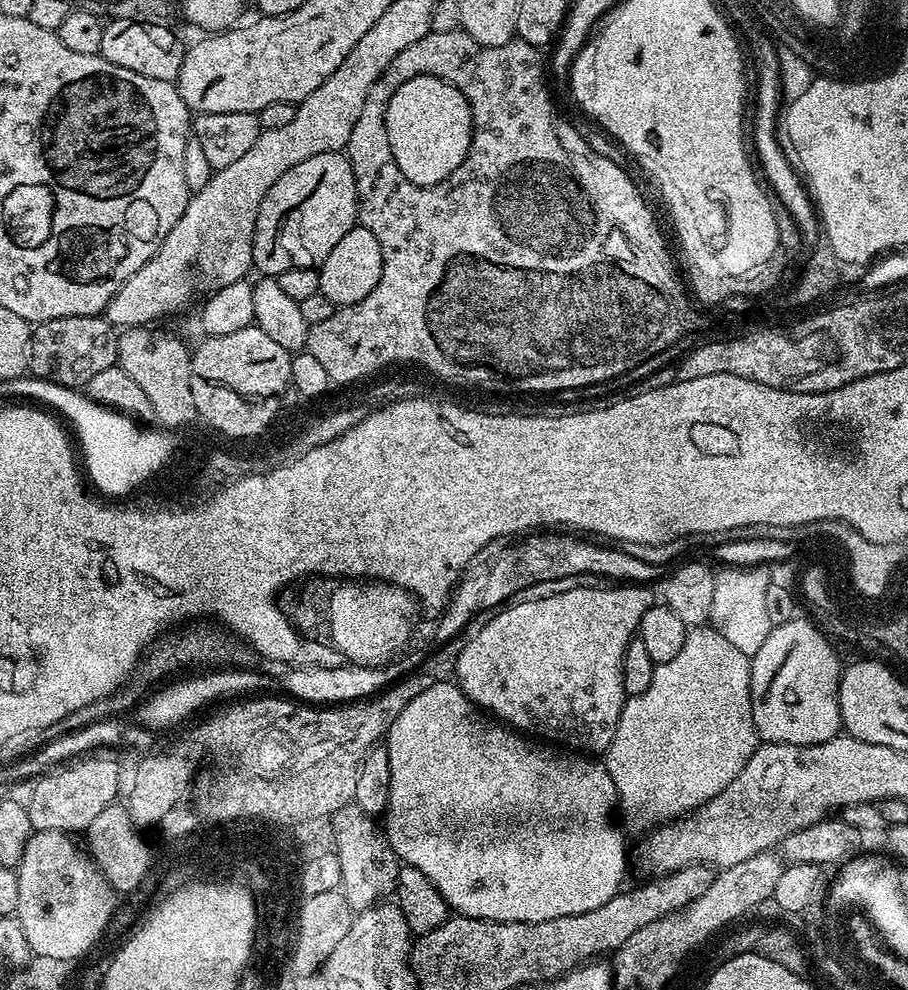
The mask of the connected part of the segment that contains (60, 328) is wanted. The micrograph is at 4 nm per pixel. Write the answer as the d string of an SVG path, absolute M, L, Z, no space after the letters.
M103 315L54 318L33 327L28 366L33 377L80 390L94 374L117 367L117 354L117 329Z

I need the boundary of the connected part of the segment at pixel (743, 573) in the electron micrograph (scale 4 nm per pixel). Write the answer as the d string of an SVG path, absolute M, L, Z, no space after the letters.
M724 566L716 572L714 582L714 606L710 606L708 619L711 627L731 642L742 654L751 656L762 647L762 642L771 634L773 626L769 619L769 612L766 611L766 588L774 580L767 567L758 568L734 568Z

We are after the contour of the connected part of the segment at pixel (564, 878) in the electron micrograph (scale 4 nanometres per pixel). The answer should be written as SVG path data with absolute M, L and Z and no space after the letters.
M433 682L429 688L422 690L422 694L418 694L418 698L413 698L406 705L406 710L402 710L402 714L398 714L398 718L394 718L394 722L390 726L386 737L386 747L390 754L390 802L388 803L386 813L386 819L388 819L386 835L390 846L394 850L397 860L403 862L407 867L422 870L422 874L426 874L426 878L430 878L430 882L434 882L438 894L442 894L442 898L448 903L449 909L453 913L469 916L470 918L478 918L479 920L489 920L490 922L550 922L550 918L566 918L567 916L586 914L586 910L598 910L598 906L610 902L610 898L614 898L617 892L621 891L623 884L620 883L624 880L624 840L620 837L619 830L612 825L612 811L615 813L618 808L616 787L610 778L607 767L601 761L600 764L596 761L599 759L593 758L588 754L577 754L572 750L561 750L559 747L549 746L544 742L537 742L535 739L529 738L527 735L521 734L519 731L513 730L511 727L505 726L495 719L489 718L472 703L472 699L455 682L449 682L449 684Z

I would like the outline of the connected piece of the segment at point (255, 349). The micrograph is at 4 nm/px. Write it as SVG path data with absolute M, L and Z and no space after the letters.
M258 326L201 341L192 352L192 363L196 366L194 372L208 376L208 380L224 380L224 384L232 384L232 388L240 388L240 392L276 392L276 388L285 391L292 383L290 366L293 353L282 350L282 346L278 346L278 342Z

